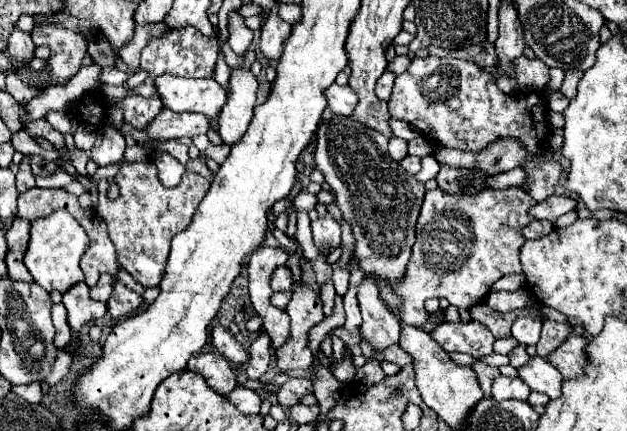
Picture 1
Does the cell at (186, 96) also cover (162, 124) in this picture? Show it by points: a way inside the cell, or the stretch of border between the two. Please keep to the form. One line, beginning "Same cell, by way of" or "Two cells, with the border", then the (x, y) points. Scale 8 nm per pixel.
Two cells, with the border (164, 106), (179, 113), (193, 112), (201, 114), (206, 117), (206, 120), (210, 120), (212, 124)

